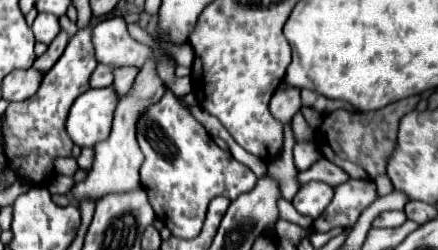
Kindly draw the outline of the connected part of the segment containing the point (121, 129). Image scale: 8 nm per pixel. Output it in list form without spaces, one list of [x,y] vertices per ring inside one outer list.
[[[149,62],[149,64],[143,64],[137,80],[135,80],[135,86],[131,88],[131,92],[127,96],[123,96],[117,104],[117,110],[115,110],[115,118],[113,118],[113,128],[111,128],[111,134],[105,142],[99,142],[95,144],[95,158],[93,158],[93,166],[89,168],[87,176],[83,182],[77,182],[73,188],[71,188],[71,196],[77,204],[81,204],[83,200],[101,200],[103,196],[107,194],[119,194],[119,192],[133,192],[135,188],[141,188],[141,180],[139,180],[139,166],[143,162],[143,154],[137,146],[137,140],[135,140],[135,124],[137,124],[137,118],[139,114],[143,112],[143,108],[151,106],[153,102],[157,102],[161,96],[163,96],[163,82],[161,78],[157,76],[155,72],[155,64]]]

